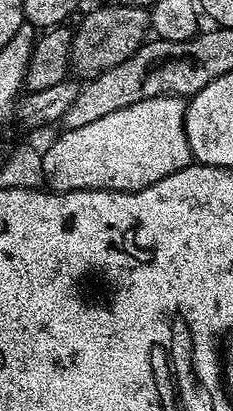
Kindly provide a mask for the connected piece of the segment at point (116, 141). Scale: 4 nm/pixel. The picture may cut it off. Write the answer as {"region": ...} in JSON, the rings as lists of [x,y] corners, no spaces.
{"region":[[[158,96],[133,102],[125,110],[113,110],[89,126],[77,130],[60,131],[60,136],[43,152],[45,184],[52,192],[81,192],[84,188],[104,188],[107,192],[136,192],[177,174],[177,170],[188,168],[193,162],[191,148],[187,145],[185,116],[187,104],[178,96]]]}

